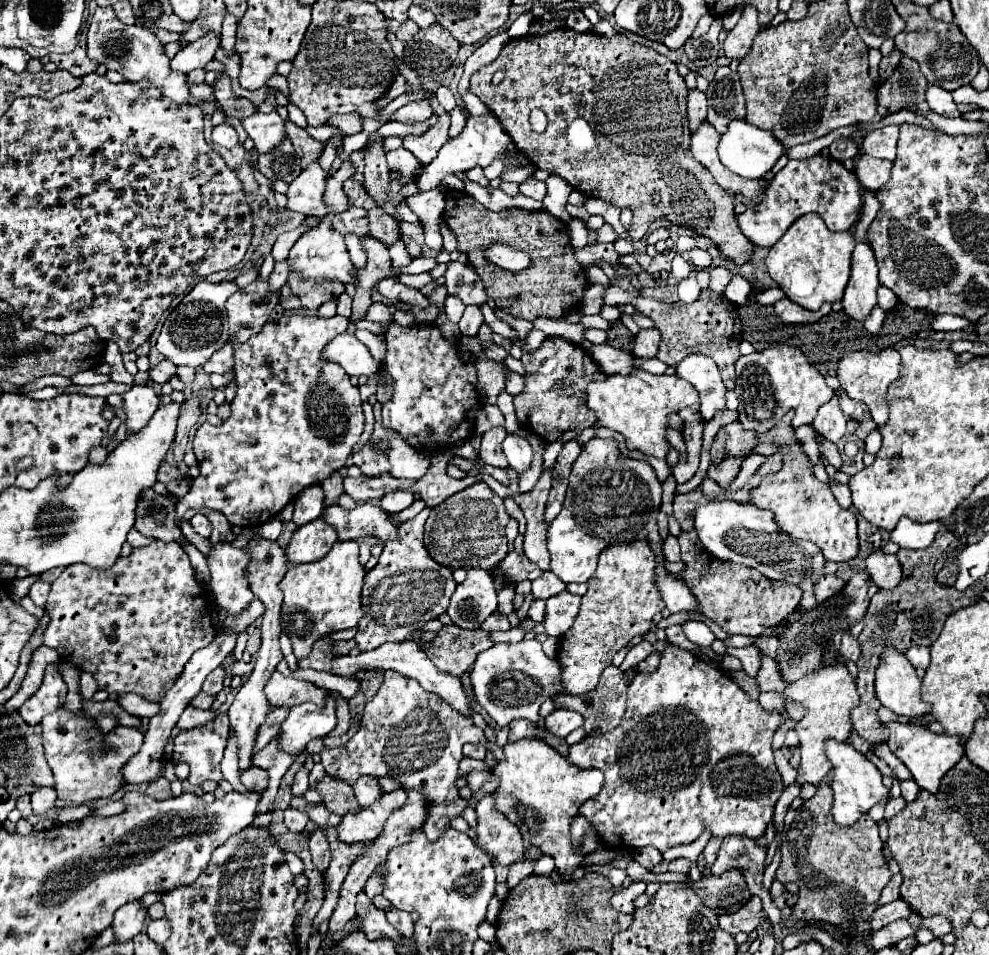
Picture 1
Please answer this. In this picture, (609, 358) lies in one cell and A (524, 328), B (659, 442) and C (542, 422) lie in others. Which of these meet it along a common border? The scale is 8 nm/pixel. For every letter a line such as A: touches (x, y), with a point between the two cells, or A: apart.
A: apart
B: touches (621, 374)
C: touches (596, 363)

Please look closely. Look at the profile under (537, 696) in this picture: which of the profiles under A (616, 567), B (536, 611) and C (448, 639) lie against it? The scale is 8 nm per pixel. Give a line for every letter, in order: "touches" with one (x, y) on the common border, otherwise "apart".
A: touches (560, 674)
B: apart
C: touches (479, 653)

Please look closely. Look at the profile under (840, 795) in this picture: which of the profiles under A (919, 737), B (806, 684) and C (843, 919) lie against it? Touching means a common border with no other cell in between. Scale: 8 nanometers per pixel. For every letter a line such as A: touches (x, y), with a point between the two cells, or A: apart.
A: apart
B: touches (826, 750)
C: touches (850, 825)

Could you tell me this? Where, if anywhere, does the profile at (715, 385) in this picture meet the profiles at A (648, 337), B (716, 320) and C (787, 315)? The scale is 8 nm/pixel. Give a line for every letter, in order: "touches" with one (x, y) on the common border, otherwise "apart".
A: apart
B: touches (712, 360)
C: apart

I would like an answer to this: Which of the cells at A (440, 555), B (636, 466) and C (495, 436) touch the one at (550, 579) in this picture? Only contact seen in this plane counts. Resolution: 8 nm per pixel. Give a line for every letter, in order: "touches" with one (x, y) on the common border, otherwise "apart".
A: apart
B: touches (558, 577)
C: apart

